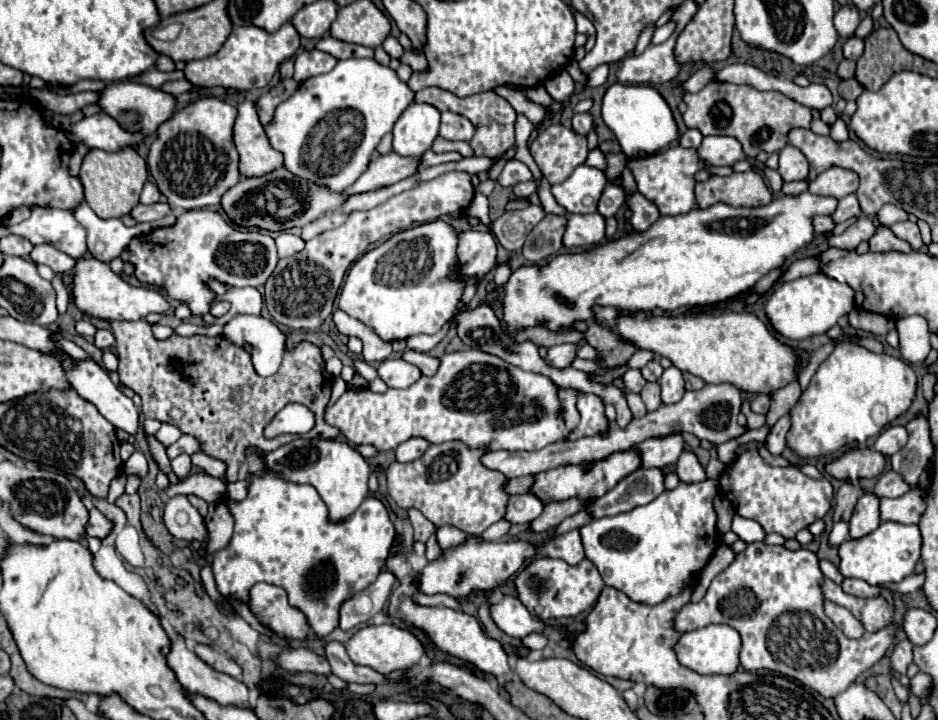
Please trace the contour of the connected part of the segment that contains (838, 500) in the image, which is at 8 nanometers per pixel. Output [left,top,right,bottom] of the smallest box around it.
[833,484,861,522]

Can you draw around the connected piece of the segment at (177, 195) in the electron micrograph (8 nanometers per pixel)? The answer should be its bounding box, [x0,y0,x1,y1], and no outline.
[147,96,239,212]

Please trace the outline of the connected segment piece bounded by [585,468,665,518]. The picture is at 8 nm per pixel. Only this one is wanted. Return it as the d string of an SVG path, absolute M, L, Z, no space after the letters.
M637 468L629 476L625 476L613 490L589 502L585 512L591 518L617 516L621 512L629 512L635 506L643 506L657 498L665 490L665 474L661 468Z

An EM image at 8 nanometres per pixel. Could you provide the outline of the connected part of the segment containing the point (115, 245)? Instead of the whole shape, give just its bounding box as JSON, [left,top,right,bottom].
[73,202,175,264]

